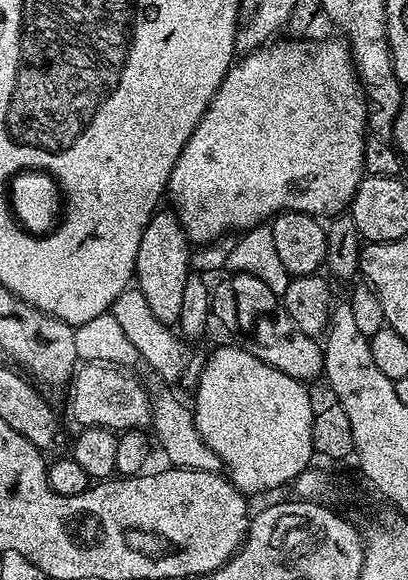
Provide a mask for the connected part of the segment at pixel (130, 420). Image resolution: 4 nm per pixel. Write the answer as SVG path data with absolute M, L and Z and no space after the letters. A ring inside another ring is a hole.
M107 362L84 363L68 383L69 410L82 427L102 426L114 432L140 430L151 422L151 407L146 383L132 378L128 369Z

